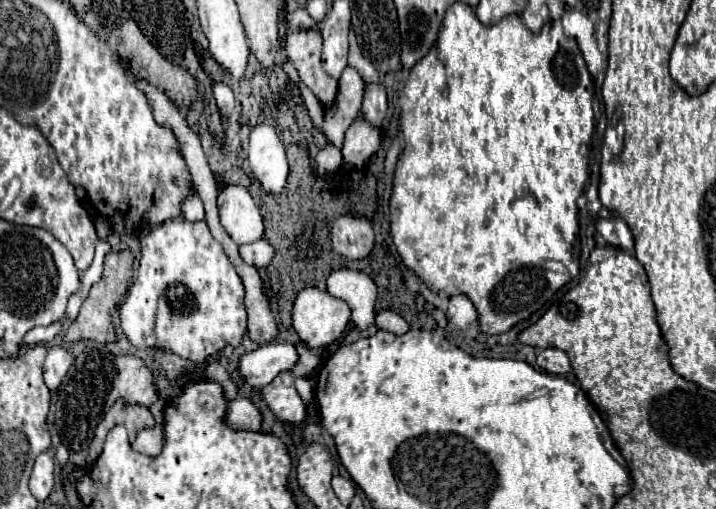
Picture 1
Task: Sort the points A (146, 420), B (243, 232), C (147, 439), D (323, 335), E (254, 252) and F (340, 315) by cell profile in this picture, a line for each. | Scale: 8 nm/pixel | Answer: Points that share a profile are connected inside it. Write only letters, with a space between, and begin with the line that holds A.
A
B
C
D F
E

